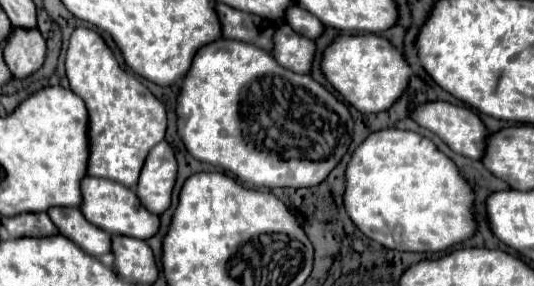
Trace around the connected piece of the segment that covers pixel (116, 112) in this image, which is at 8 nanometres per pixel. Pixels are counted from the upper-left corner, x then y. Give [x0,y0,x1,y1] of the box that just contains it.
[65,27,167,187]

